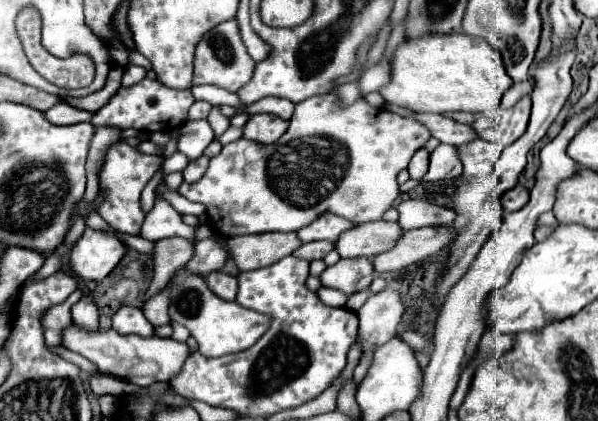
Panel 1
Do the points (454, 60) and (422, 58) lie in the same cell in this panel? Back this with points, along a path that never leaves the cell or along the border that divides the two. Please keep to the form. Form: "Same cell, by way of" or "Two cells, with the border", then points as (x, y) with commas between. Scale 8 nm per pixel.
Same cell, by way of (439, 56)

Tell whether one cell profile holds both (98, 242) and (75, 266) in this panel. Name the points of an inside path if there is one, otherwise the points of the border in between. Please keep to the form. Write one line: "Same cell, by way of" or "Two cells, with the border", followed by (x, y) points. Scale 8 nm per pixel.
Same cell, by way of (85, 252)

